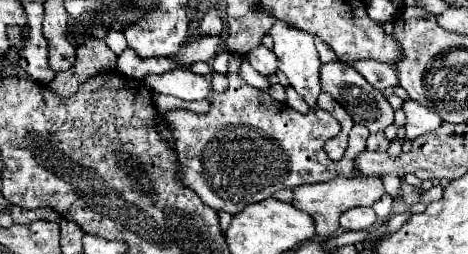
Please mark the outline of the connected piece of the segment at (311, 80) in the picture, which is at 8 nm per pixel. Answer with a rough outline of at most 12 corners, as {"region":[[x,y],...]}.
{"region":[[276,21],[278,69],[310,107],[322,91],[314,37]]}

